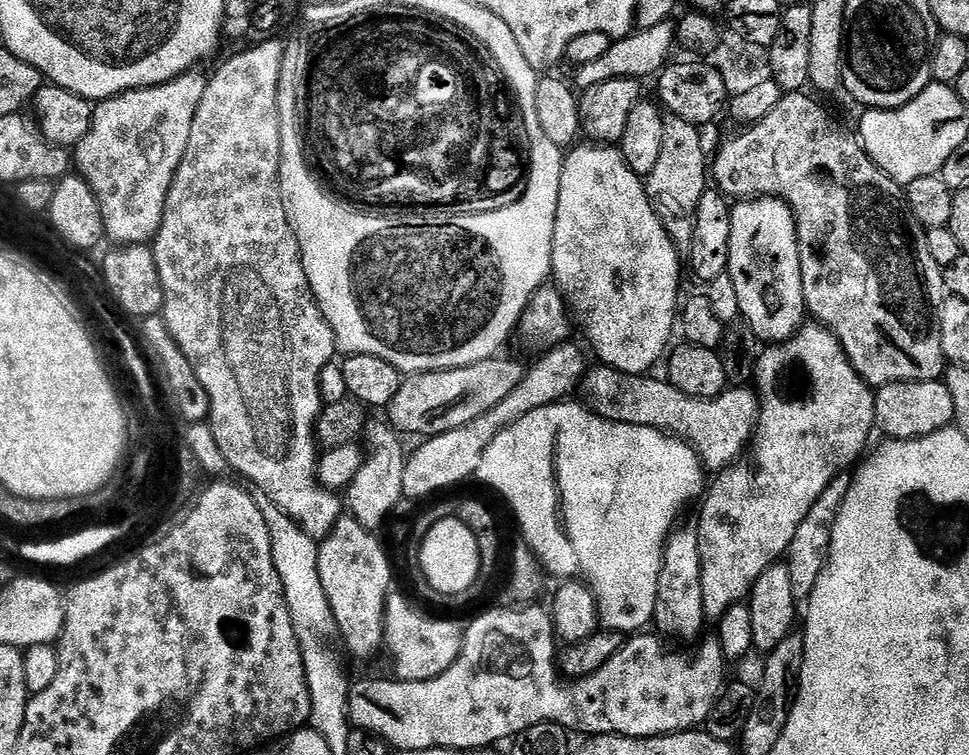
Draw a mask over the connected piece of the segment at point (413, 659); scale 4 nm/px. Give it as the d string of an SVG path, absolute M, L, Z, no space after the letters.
M393 590L388 594L386 642L392 646L392 656L396 659L395 675L399 679L429 680L446 674L446 670L454 666L464 645L464 628L452 620L435 620L419 612L399 590Z

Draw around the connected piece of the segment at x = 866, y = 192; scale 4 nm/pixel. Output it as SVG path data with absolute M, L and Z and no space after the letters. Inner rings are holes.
M804 92L781 95L778 106L774 106L774 110L766 114L766 118L762 118L757 124L745 127L741 132L744 133L728 141L724 149L714 156L710 172L714 177L715 187L729 198L748 198L753 194L763 194L768 198L779 198L792 207L792 213L796 215L796 233L800 243L800 261L802 262L802 290L807 311L811 315L813 312L816 315L813 317L819 323L835 332L856 373L873 389L878 389L883 384L907 380L941 379L946 371L946 357L942 350L942 318L940 317L940 311L946 299L944 269L938 266L938 262L934 262L930 254L930 246L926 246L928 233L918 222L918 218L914 218L908 205L905 189L901 184L894 182L894 178L886 175L868 157L868 151L853 133L851 136L818 101L811 100Z

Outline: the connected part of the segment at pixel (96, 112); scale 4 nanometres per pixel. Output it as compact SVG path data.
M190 70L183 76L153 88L139 88L99 101L92 110L90 130L74 149L74 168L88 183L98 198L102 210L104 234L116 246L147 245L156 239L166 210L166 198L174 182L174 174L186 154L186 142L190 142L190 126L194 126L194 114L198 114L198 102L206 94L208 80Z

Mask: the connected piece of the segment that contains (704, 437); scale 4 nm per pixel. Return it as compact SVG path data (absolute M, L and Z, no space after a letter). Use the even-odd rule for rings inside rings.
M601 363L595 367L585 371L578 385L584 407L610 422L663 428L687 440L696 449L705 469L727 468L747 449L756 430L758 401L751 387L732 386L713 400L703 400L682 394L667 379L655 380L652 374L626 374Z

